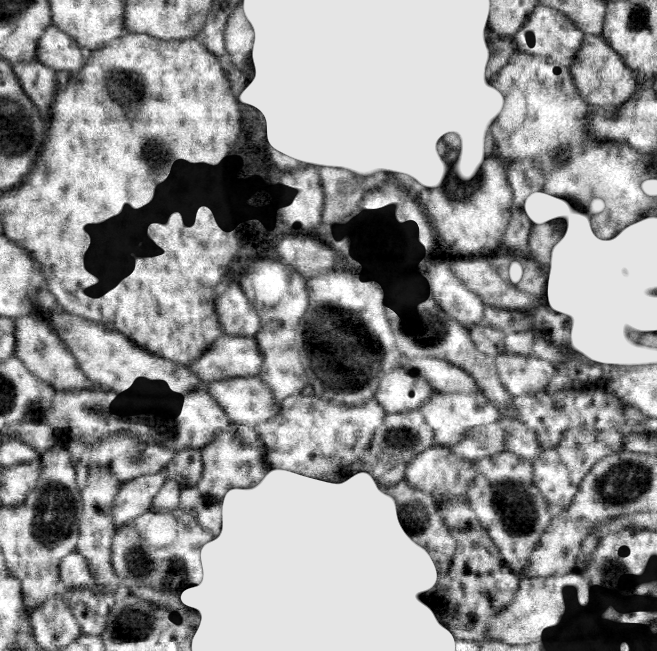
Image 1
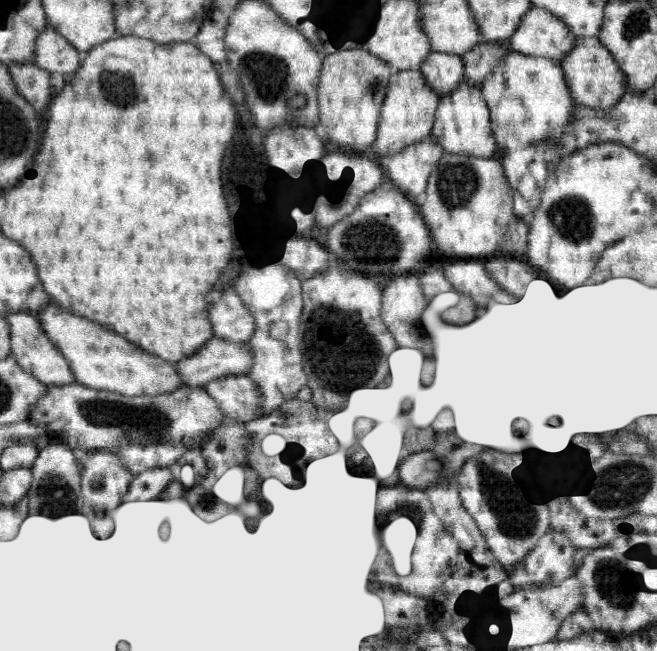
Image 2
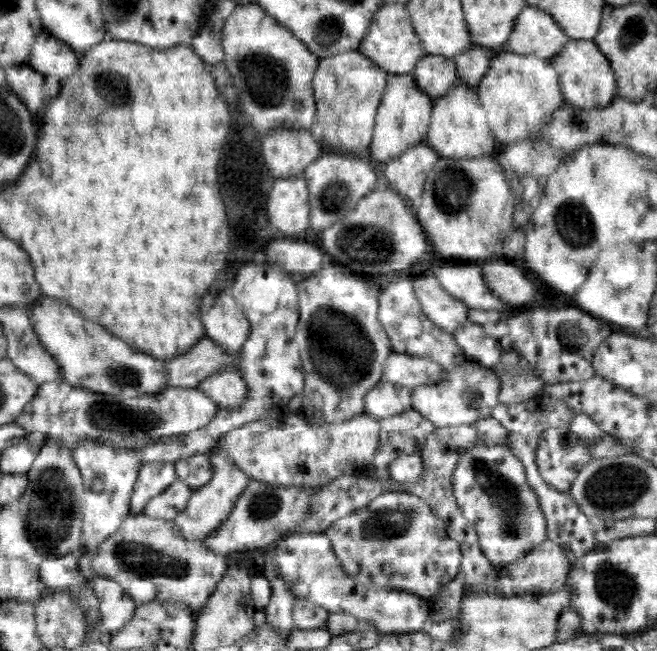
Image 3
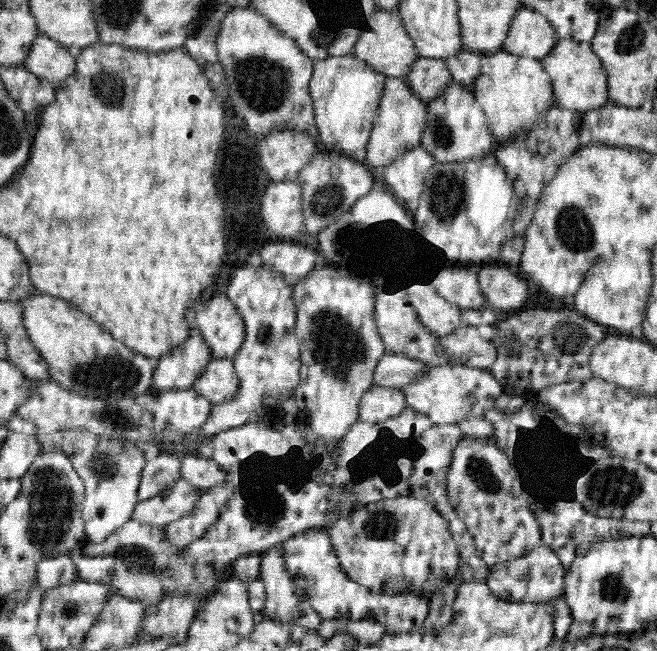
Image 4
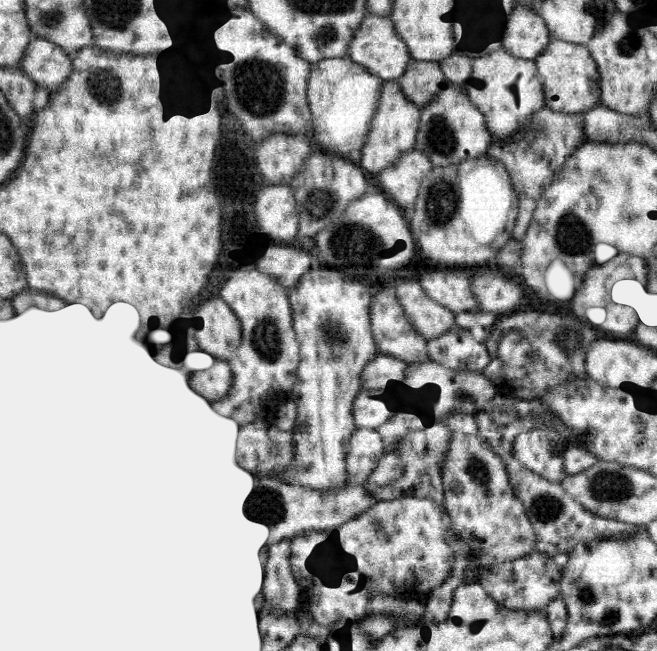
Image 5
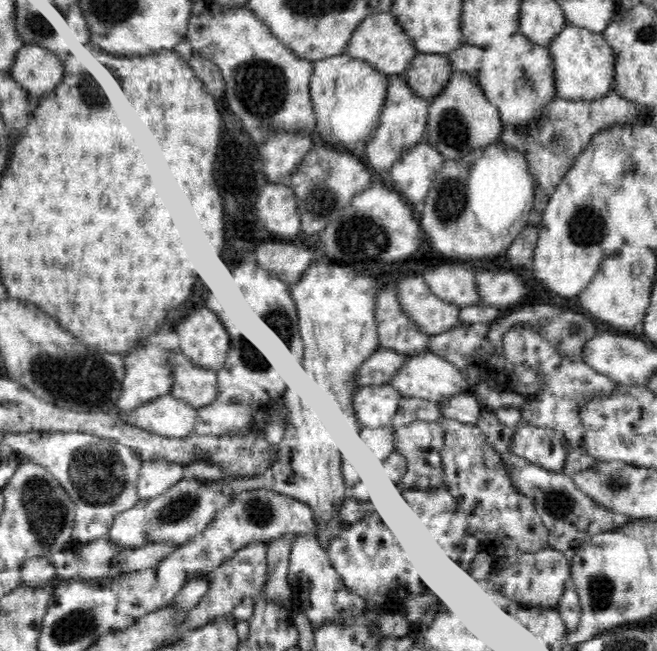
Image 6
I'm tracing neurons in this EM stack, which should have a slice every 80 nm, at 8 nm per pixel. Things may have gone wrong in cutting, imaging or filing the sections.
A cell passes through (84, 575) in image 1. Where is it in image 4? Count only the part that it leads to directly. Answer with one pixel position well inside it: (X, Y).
(54, 572)

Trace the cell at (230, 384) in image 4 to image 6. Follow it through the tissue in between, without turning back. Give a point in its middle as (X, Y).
(196, 386)

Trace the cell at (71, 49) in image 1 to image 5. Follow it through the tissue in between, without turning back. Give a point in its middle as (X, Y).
(44, 62)

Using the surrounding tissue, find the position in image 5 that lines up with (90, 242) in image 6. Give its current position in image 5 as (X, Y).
(105, 231)

